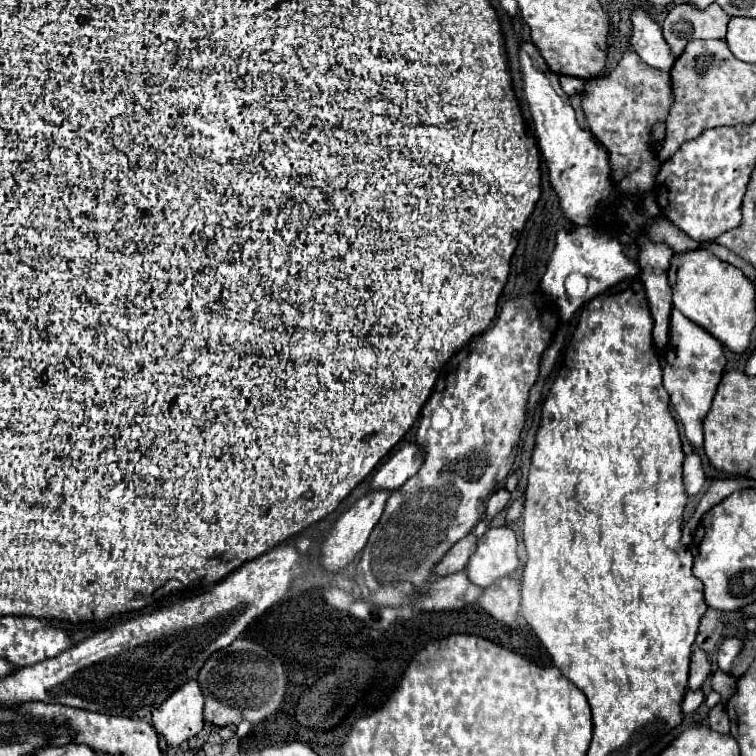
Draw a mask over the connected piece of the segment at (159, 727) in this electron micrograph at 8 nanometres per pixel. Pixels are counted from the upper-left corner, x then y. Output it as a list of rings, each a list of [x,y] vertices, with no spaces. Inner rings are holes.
[[[197,681],[181,685],[173,697],[153,709],[153,727],[171,747],[195,737],[203,725],[203,695]]]

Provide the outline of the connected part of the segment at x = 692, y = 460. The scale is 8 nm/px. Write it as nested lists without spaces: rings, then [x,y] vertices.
[[[695,453],[687,455],[685,465],[683,465],[683,481],[685,481],[685,491],[687,495],[697,495],[701,487],[705,485],[705,473],[699,457]]]

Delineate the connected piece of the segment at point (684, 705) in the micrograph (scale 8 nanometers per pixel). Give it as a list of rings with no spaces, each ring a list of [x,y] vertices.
[[[701,689],[699,691],[687,691],[681,703],[681,711],[683,713],[695,713],[704,700],[705,696]]]

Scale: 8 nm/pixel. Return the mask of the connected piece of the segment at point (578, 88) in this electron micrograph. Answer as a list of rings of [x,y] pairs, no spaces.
[[[561,75],[561,77],[559,77],[559,81],[561,81],[561,87],[563,87],[563,91],[565,91],[569,97],[573,97],[573,95],[579,95],[579,93],[583,93],[583,89],[585,89],[585,79],[579,79],[579,77]]]

